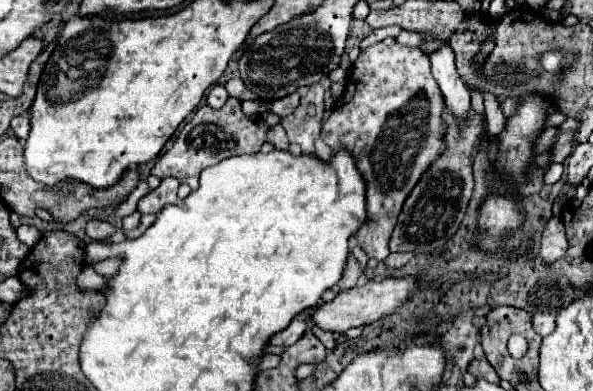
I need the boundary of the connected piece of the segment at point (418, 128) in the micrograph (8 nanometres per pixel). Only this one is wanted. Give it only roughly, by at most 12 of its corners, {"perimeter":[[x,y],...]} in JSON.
{"perimeter":[[376,43],[322,127],[366,179],[354,237],[388,257],[404,199],[446,149],[426,51]]}

